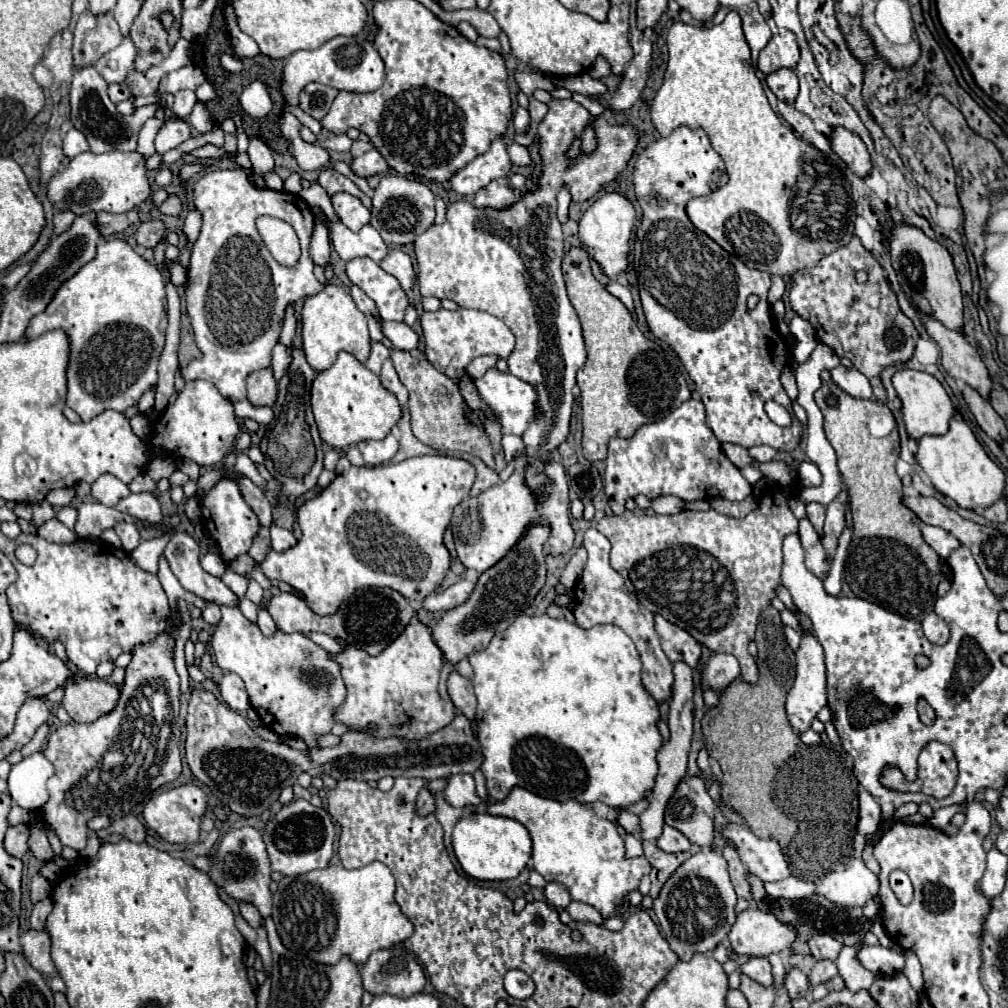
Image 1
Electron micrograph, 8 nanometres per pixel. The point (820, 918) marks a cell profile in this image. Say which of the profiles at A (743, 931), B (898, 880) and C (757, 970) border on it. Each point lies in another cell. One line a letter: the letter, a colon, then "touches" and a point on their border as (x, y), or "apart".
A: touches (780, 921)
B: apart
C: apart

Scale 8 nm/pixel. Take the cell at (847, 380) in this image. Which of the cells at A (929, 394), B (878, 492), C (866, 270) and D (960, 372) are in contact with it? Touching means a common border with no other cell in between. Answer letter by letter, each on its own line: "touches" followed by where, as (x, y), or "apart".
A: apart
B: touches (845, 391)
C: touches (867, 380)
D: apart

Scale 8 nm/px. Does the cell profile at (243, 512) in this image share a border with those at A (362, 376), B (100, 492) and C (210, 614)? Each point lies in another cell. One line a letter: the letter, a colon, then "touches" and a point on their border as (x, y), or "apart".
A: apart
B: apart
C: apart

